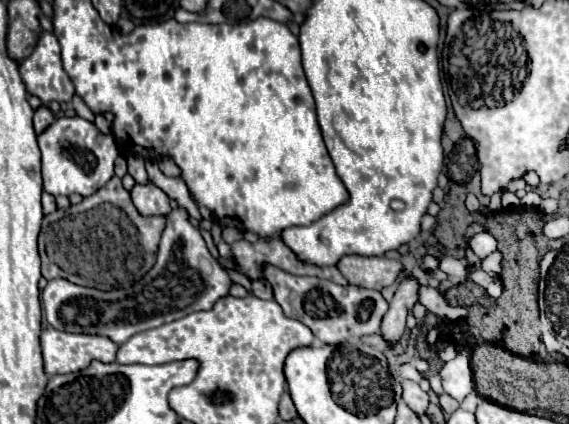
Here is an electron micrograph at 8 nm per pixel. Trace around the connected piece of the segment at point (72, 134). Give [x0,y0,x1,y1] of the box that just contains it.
[38,117,120,197]

